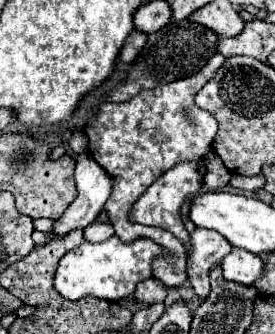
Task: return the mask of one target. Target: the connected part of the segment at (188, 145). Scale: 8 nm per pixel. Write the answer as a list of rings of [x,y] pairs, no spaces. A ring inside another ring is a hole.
[[[215,53],[209,63],[187,77],[169,83],[167,87],[155,87],[149,91],[141,91],[133,101],[121,103],[103,103],[98,109],[97,117],[91,118],[86,126],[85,133],[89,137],[89,151],[93,159],[115,177],[115,187],[105,203],[105,209],[111,215],[111,223],[115,233],[123,241],[133,241],[137,237],[149,237],[165,249],[171,251],[173,259],[161,259],[153,271],[157,271],[157,279],[163,281],[167,287],[179,287],[187,281],[187,261],[181,241],[159,227],[147,227],[131,221],[129,213],[135,201],[145,193],[145,189],[159,179],[167,169],[171,169],[179,161],[189,161],[197,157],[205,157],[213,137],[217,135],[217,121],[203,109],[193,103],[195,93],[201,89],[215,71],[225,63],[221,53]]]

